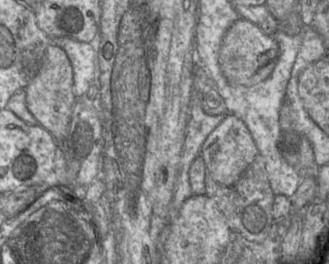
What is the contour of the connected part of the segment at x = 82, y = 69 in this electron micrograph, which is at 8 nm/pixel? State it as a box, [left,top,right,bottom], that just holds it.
[50,37,98,97]

